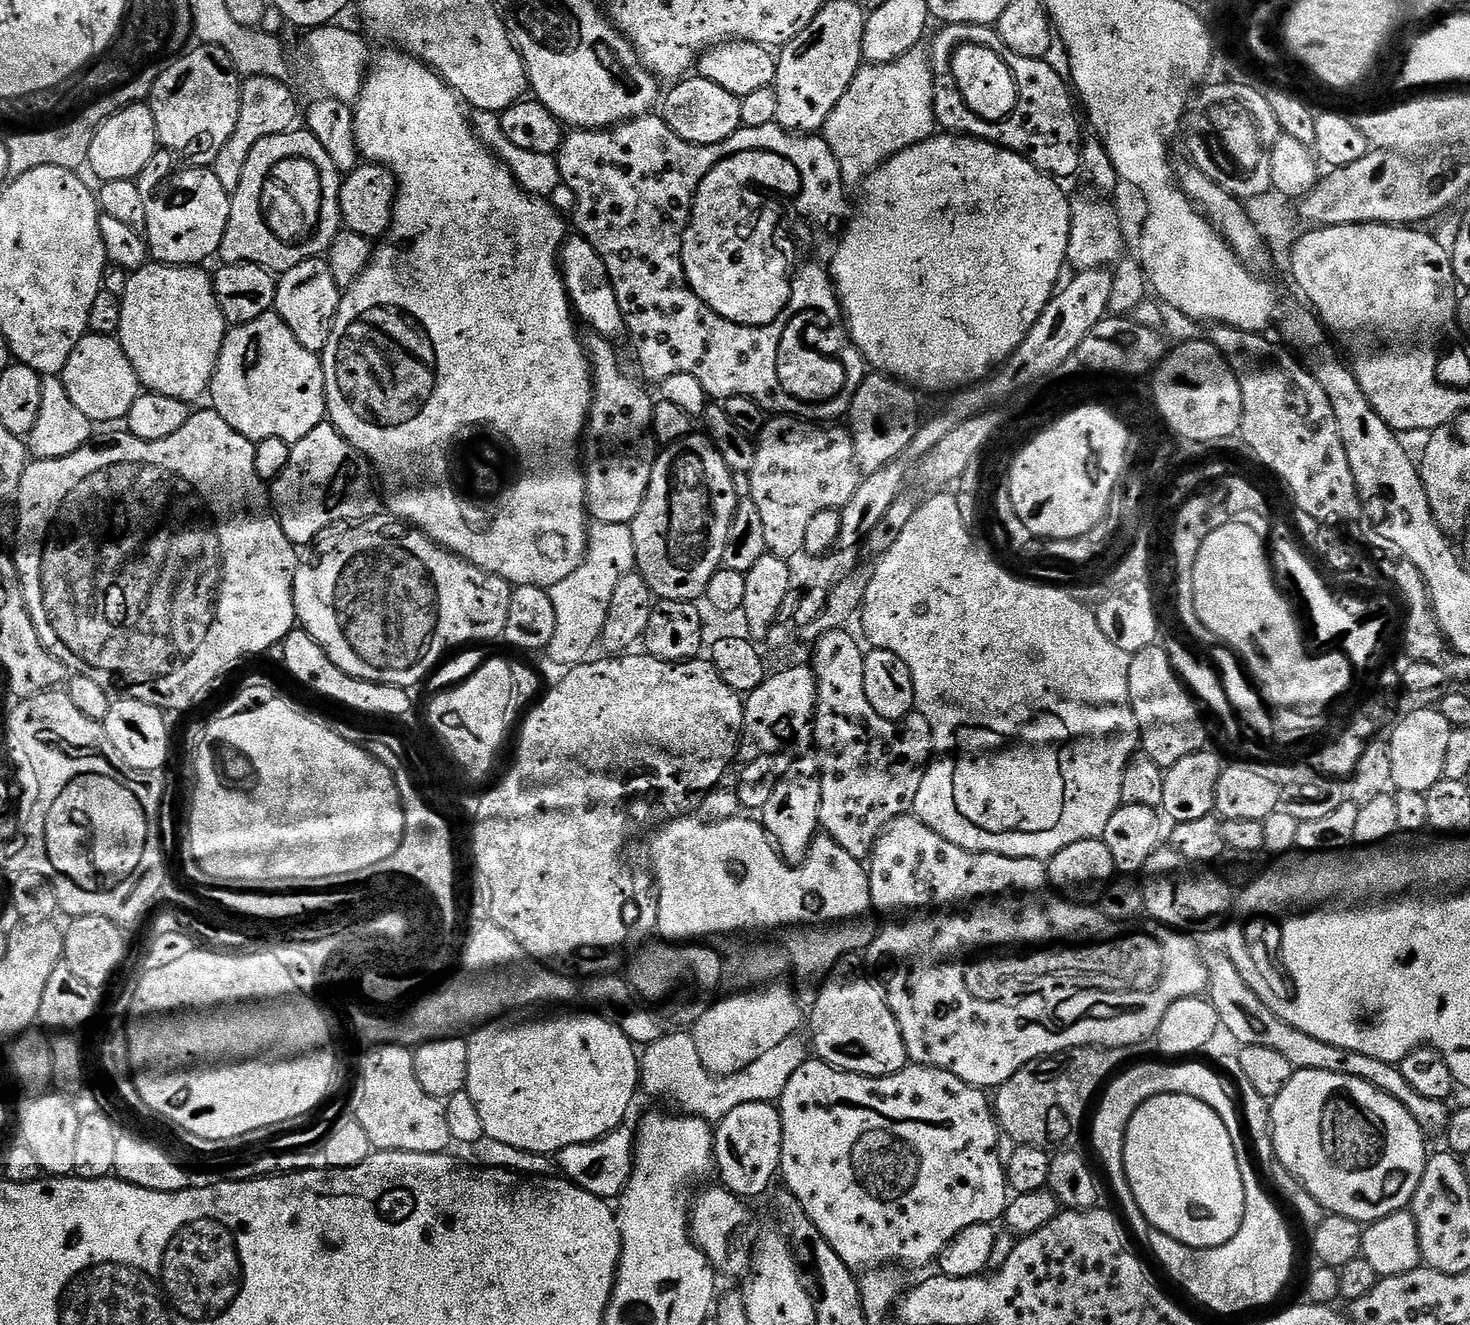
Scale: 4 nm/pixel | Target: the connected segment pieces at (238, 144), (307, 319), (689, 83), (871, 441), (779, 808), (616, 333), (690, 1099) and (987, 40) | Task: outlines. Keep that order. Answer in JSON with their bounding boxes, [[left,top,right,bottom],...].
[[212,76,296,194],[274,258,342,354],[662,74,742,144],[846,374,918,473],[762,759,820,866],[558,242,625,342],[639,1031,810,1122],[931,24,1082,178]]

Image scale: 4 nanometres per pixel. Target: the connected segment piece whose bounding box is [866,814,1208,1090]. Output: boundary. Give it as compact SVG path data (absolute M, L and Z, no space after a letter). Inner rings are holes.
M909 814L900 816L880 831L876 843L872 845L872 854L866 867L875 915L884 919L884 929L875 933L872 943L866 949L866 957L888 979L886 999L900 1027L909 1061L927 1068L946 1070L962 1078L962 1082L971 1088L1001 1088L1010 1078L1014 1078L1014 1074L1018 1074L1022 1066L1034 1060L1068 1052L1072 1048L1135 1049L1135 1044L1140 1044L1143 1040L1151 1041L1155 1037L1166 1010L1170 1010L1174 1002L1191 996L1203 997L1207 993L1208 971L1204 965L1204 956L1196 949L1195 942L1184 936L1188 934L1155 922L1140 924L1141 922L1111 920L1100 913L1099 907L1087 908L1084 904L1071 904L1068 901L1071 899L1061 898L1055 891L1049 890L1045 861L962 850L962 846L946 842L942 834L934 834L934 830L927 828L917 816Z

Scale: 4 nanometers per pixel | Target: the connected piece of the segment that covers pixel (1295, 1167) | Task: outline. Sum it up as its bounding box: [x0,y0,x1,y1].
[1270,1070,1430,1226]

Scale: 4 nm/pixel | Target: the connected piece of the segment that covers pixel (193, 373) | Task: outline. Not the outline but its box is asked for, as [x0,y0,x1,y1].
[118,262,230,402]

